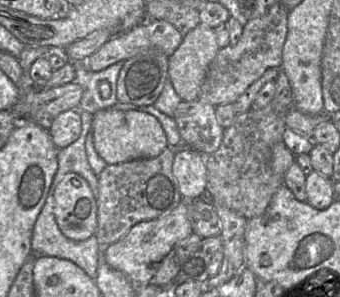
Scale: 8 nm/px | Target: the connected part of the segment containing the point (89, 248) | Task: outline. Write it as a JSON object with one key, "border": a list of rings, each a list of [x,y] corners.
{"border":[[[54,192],[45,203],[35,221],[31,250],[41,255],[66,259],[82,268],[93,280],[97,277],[97,264],[102,248],[94,234],[84,241],[66,238],[54,217]]]}

